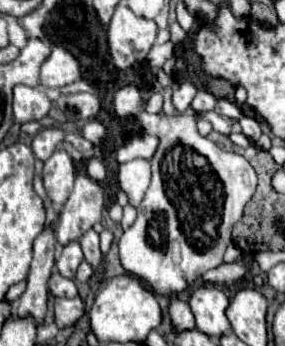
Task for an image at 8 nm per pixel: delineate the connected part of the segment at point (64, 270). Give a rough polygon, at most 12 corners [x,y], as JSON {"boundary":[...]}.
{"boundary":[[79,243],[61,247],[55,265],[63,277],[73,279],[83,261]]}

